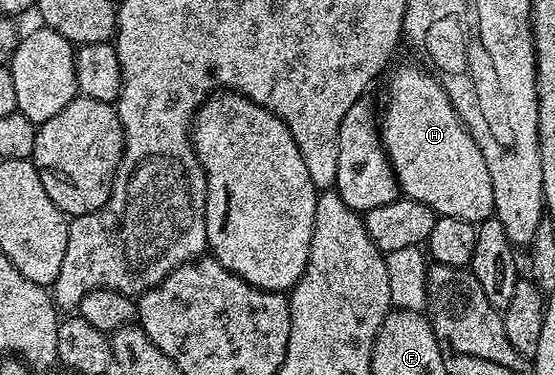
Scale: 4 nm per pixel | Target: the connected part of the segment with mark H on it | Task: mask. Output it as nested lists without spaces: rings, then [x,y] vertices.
[[[401,66],[391,74],[385,90],[385,111],[379,114],[379,133],[400,193],[427,204],[443,218],[455,216],[476,224],[494,217],[487,160],[483,160],[479,144],[461,123],[440,82],[428,69],[417,66]]]

